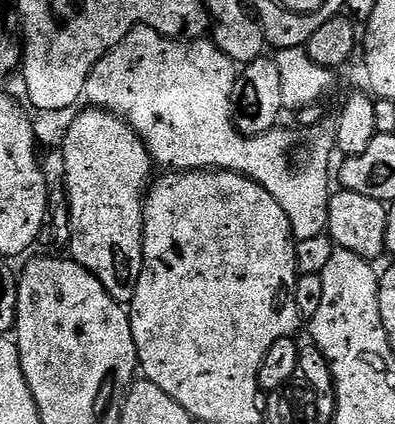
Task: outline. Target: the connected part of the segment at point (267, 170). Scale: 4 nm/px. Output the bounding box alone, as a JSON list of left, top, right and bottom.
[83,28,333,222]

